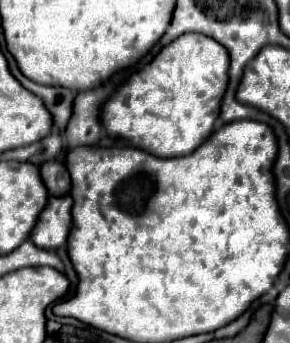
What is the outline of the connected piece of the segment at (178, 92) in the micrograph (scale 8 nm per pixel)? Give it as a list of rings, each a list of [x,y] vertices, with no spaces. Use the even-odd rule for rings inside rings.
[[[185,33],[167,45],[153,63],[127,79],[127,83],[103,107],[103,127],[113,139],[119,139],[137,149],[149,151],[157,157],[189,155],[215,131],[215,121],[221,113],[221,99],[225,97],[229,81],[229,51],[215,39],[197,33]]]

